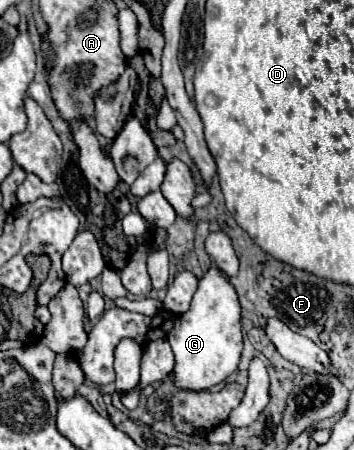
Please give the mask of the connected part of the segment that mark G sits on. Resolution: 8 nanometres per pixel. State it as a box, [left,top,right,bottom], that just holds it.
[167,267,243,391]

